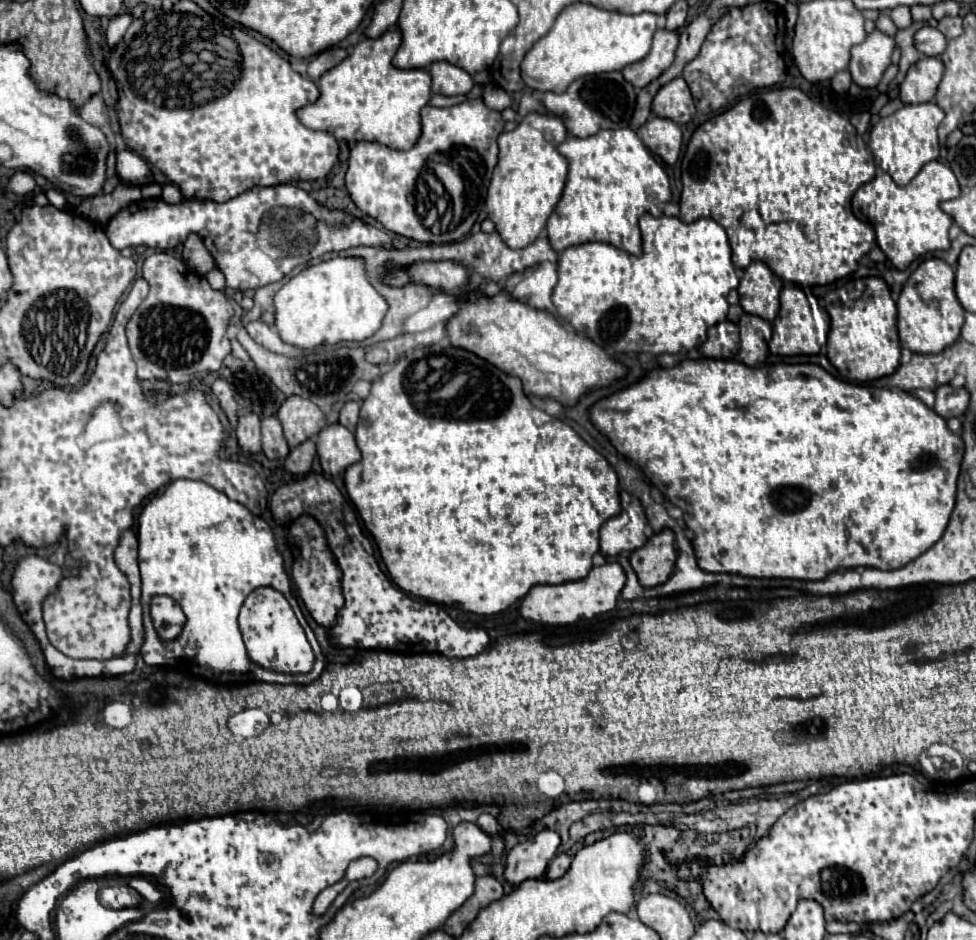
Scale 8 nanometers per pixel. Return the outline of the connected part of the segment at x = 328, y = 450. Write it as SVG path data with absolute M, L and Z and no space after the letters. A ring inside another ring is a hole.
M342 424L326 426L316 436L316 446L318 446L320 464L326 476L340 474L350 464L356 464L360 460L360 450L356 446L354 434Z

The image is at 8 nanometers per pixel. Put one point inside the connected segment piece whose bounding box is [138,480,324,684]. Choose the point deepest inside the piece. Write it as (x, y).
(208, 553)

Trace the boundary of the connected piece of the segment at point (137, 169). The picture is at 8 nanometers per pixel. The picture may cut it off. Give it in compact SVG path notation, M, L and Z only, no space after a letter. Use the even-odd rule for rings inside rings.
M122 150L116 154L116 174L122 182L136 186L144 186L154 180L148 162L132 150Z

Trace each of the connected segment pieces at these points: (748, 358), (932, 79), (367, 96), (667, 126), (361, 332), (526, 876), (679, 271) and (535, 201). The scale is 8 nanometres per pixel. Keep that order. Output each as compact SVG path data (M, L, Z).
M742 314L738 328L740 339L738 358L748 366L762 364L769 353L768 343L772 337L772 324L760 316Z
M922 56L906 72L904 82L900 84L900 100L910 102L930 102L938 90L938 84L944 74L944 64L940 58Z
M394 28L384 32L380 38L364 38L356 44L354 52L342 60L338 66L328 70L318 80L320 96L316 104L308 104L296 110L298 120L312 130L322 130L332 134L336 140L360 142L370 140L384 144L392 150L410 150L420 138L420 108L430 100L430 74L426 70L400 70L392 66L392 58L402 44L402 34Z
M652 116L644 126L640 126L637 134L642 142L646 142L650 152L660 156L666 164L674 164L678 160L682 148L682 130L670 118Z
M336 256L324 260L316 266L310 266L290 278L274 296L276 304L276 330L280 332L282 340L300 348L314 348L320 344L336 344L342 340L366 340L370 338L380 326L382 318L388 312L386 298L368 282L366 278L366 262L360 256Z
M542 830L526 842L516 844L506 856L504 880L512 886L522 884L524 880L536 880L544 874L550 858L554 858L560 846L560 836L552 830Z
M644 214L640 218L640 230L642 230L642 236L646 240L642 256L632 256L632 254L622 252L622 250L618 250L618 248L614 248L612 244L606 244L606 242L584 242L584 244L578 244L578 246L570 246L570 248L566 248L564 252L558 254L558 282L556 282L554 292L552 292L552 304L554 304L556 316L564 324L568 324L576 332L580 332L582 336L590 338L598 346L612 348L616 354L630 354L630 352L686 354L686 352L690 352L690 350L694 350L694 348L698 348L706 342L706 332L708 332L710 326L726 320L726 314L728 314L726 296L732 288L738 288L738 276L734 272L734 264L732 264L732 258L730 258L728 236L726 236L724 228L718 222L714 222L712 218L700 218L692 224L686 224L680 218L670 218L670 216L665 215L654 218L652 214Z
M538 112L526 114L512 132L498 136L500 158L488 188L486 206L488 218L496 224L498 234L502 234L502 240L510 248L522 248L534 242L554 212L568 176L568 162L556 150L566 136L568 130L560 116Z

